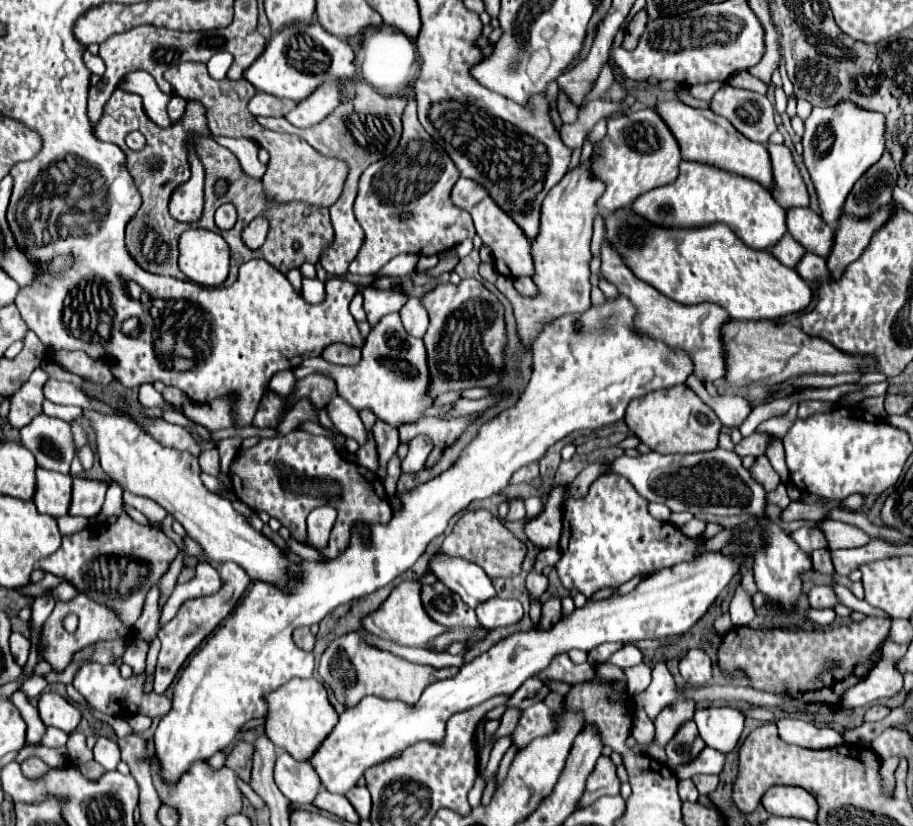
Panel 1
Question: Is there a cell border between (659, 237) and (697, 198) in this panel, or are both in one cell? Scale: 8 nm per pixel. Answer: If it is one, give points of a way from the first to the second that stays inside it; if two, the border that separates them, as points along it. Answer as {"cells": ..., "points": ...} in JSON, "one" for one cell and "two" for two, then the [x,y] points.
{"cells":"two","points":[[630,209],[630,211],[633,211],[633,214],[644,218],[653,226],[665,228],[702,228],[723,223],[729,226],[749,248],[758,250]]}

